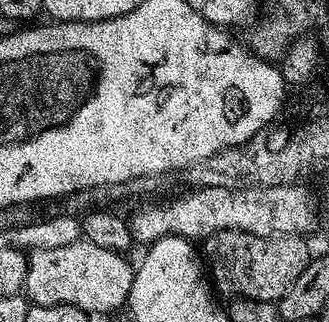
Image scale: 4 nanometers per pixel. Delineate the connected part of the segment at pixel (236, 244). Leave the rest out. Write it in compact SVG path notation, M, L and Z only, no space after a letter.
M221 230L213 234L211 238L205 239L204 242L206 246L204 258L208 263L209 277L219 295L232 294L231 296L237 296L239 299L277 303L278 299L284 296L284 292L288 292L292 284L296 284L300 272L304 272L304 268L312 260L310 246L306 241L305 237L297 234L278 234L275 238L265 238L243 230Z

